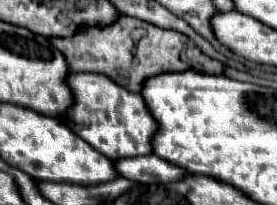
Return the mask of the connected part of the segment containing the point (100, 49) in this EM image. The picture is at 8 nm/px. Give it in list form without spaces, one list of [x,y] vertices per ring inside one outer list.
[[[119,17],[119,21],[109,27],[87,27],[75,37],[51,39],[51,43],[57,49],[63,49],[63,55],[73,73],[103,73],[131,93],[141,93],[143,81],[161,73],[193,69],[197,73],[223,75],[225,71],[225,65],[221,61],[215,61],[201,53],[199,47],[187,35],[169,29],[159,29],[151,23],[133,17]]]

